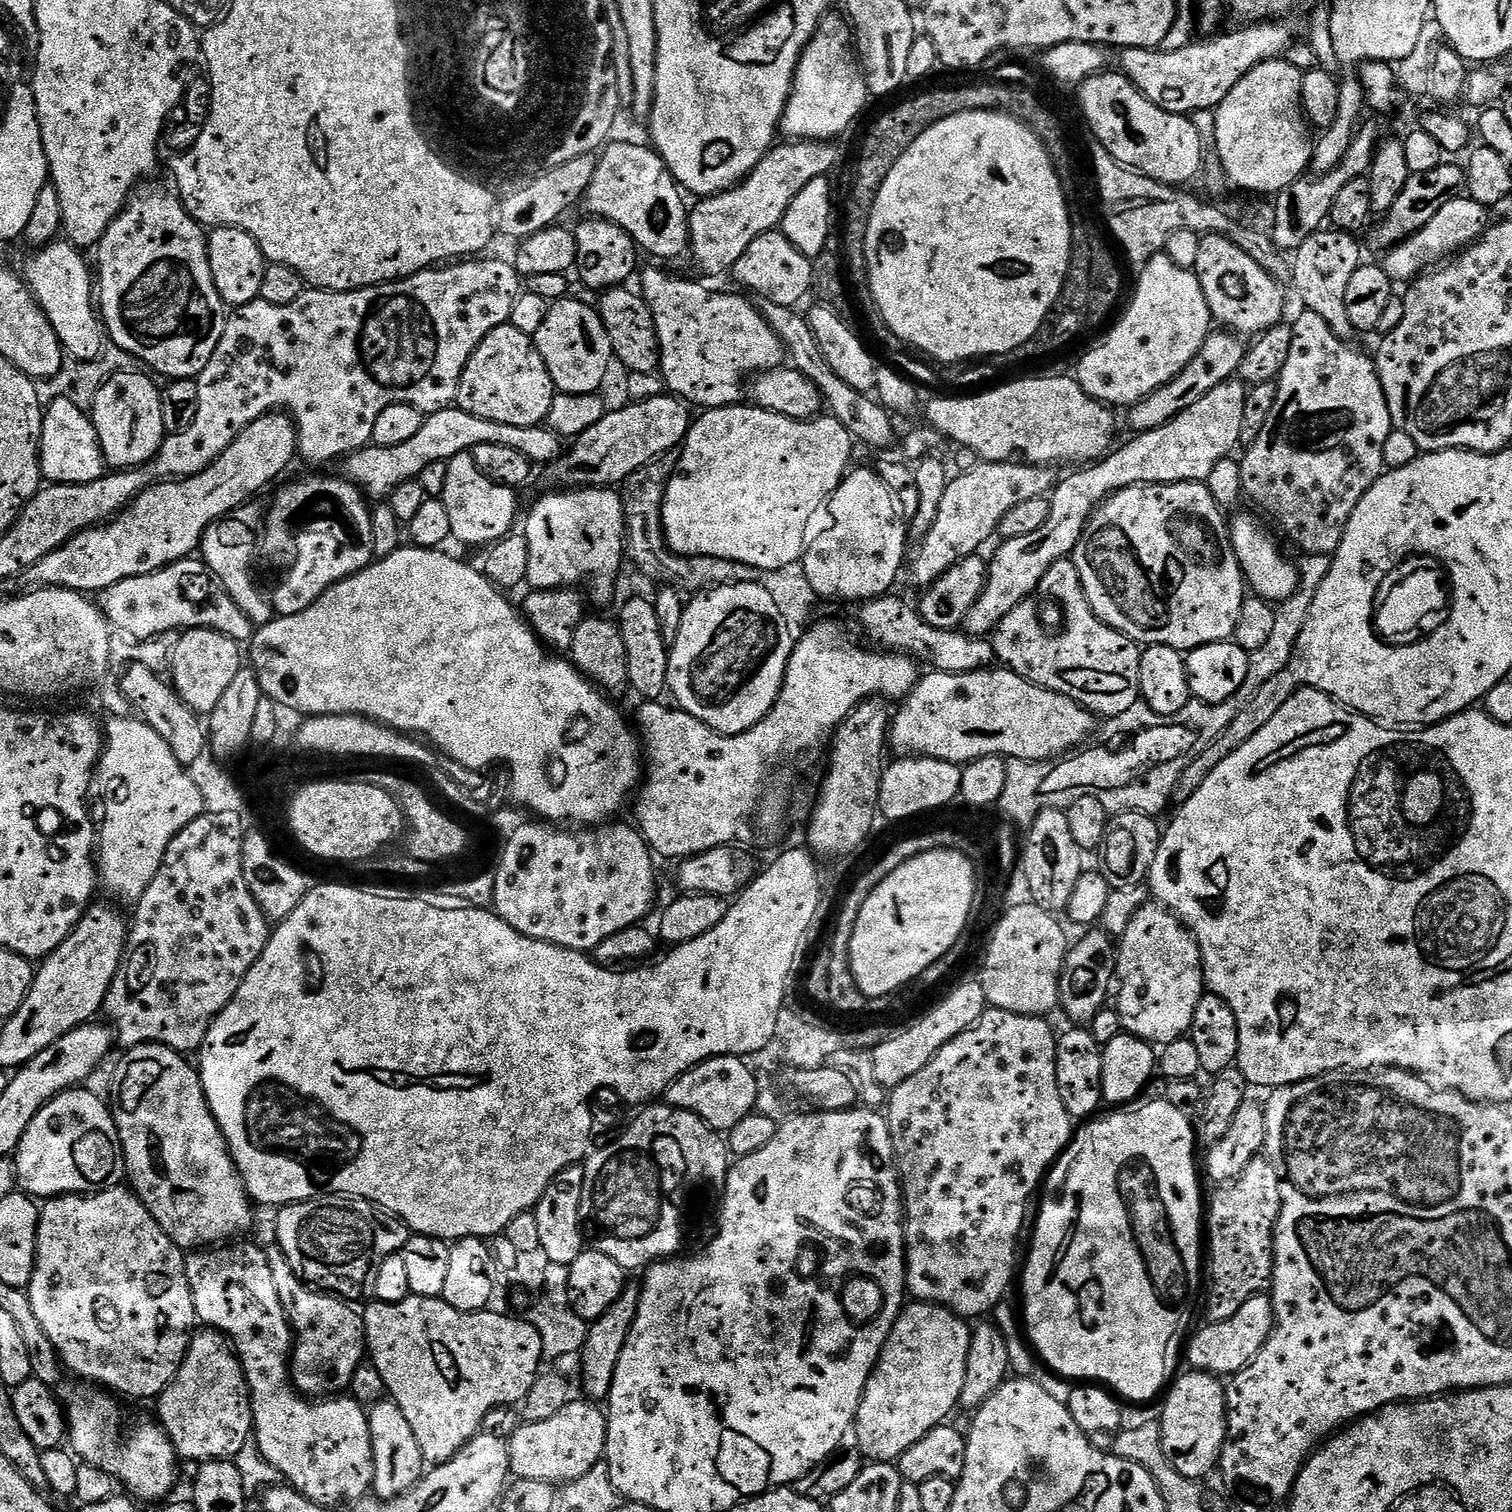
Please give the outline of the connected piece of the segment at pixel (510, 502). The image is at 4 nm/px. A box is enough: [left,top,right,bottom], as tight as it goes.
[442,452,516,546]

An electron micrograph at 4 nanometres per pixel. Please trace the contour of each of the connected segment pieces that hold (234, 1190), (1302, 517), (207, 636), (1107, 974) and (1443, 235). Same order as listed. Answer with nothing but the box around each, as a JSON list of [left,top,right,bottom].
[[110,1044,254,1250],[1240,310,1394,556],[170,628,241,714],[1059,930,1117,1026],[1382,198,1486,282]]

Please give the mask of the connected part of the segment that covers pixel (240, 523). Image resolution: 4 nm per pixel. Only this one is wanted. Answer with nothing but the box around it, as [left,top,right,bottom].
[202,518,274,625]

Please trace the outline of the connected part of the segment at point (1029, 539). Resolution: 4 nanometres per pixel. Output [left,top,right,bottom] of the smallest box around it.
[967,378,1245,636]

